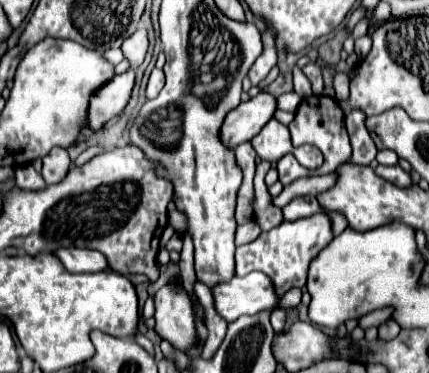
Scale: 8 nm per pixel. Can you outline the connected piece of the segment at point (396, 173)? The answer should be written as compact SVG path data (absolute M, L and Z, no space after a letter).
M378 165L378 167L376 167L376 173L378 173L382 179L390 181L392 185L396 185L396 187L410 187L410 185L412 185L410 173L406 173L400 165L394 165L394 167Z

